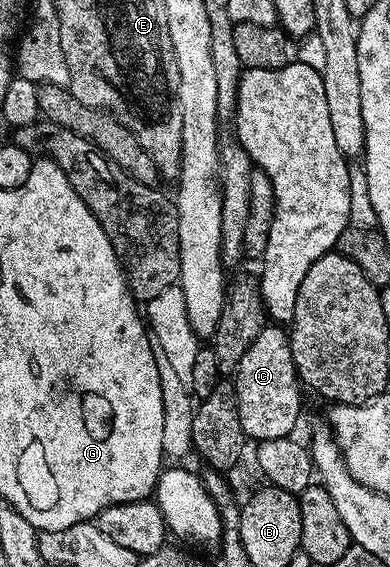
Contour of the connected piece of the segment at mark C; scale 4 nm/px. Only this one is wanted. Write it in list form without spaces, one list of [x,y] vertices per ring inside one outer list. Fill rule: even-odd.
[[[266,324],[256,340],[249,345],[235,368],[232,381],[234,398],[238,401],[240,428],[255,443],[291,437],[302,414],[304,387],[298,380],[292,360],[289,333],[281,325]]]

